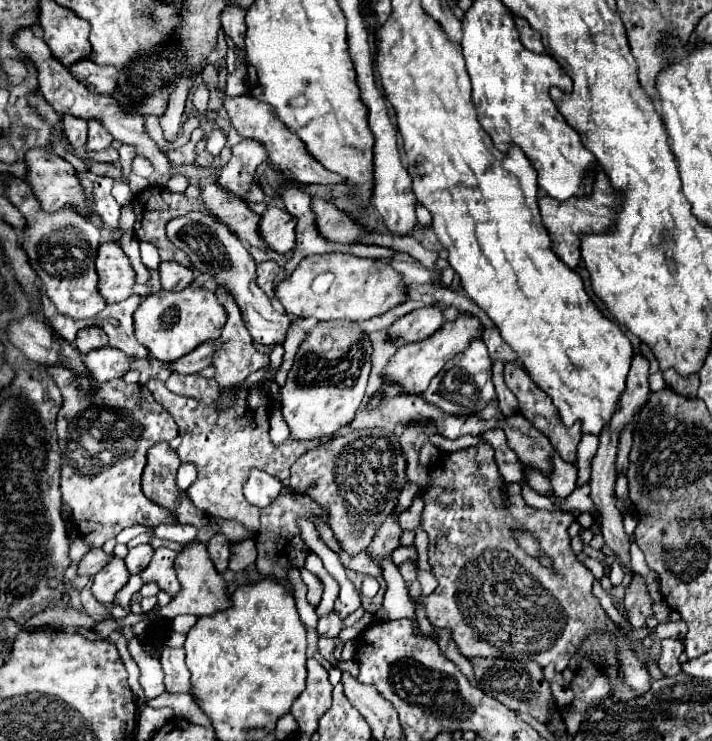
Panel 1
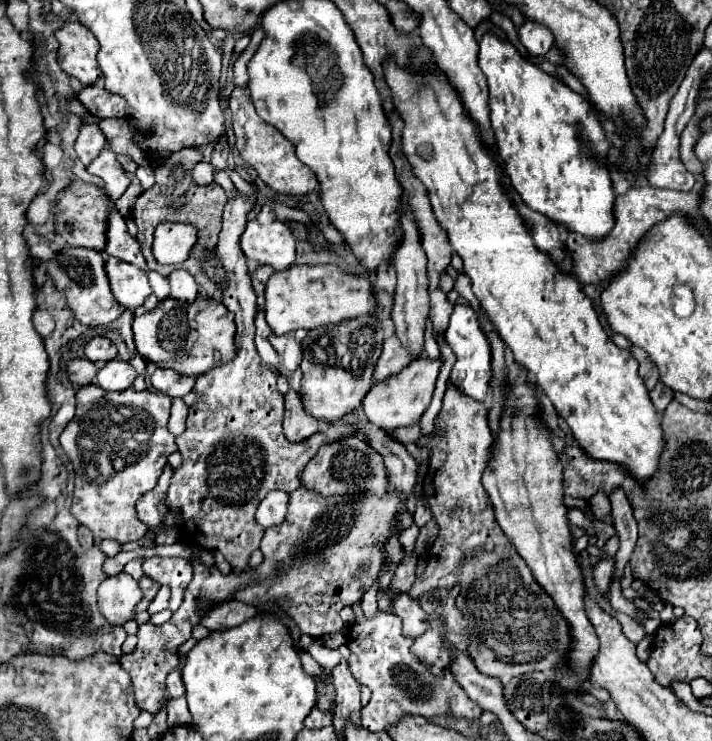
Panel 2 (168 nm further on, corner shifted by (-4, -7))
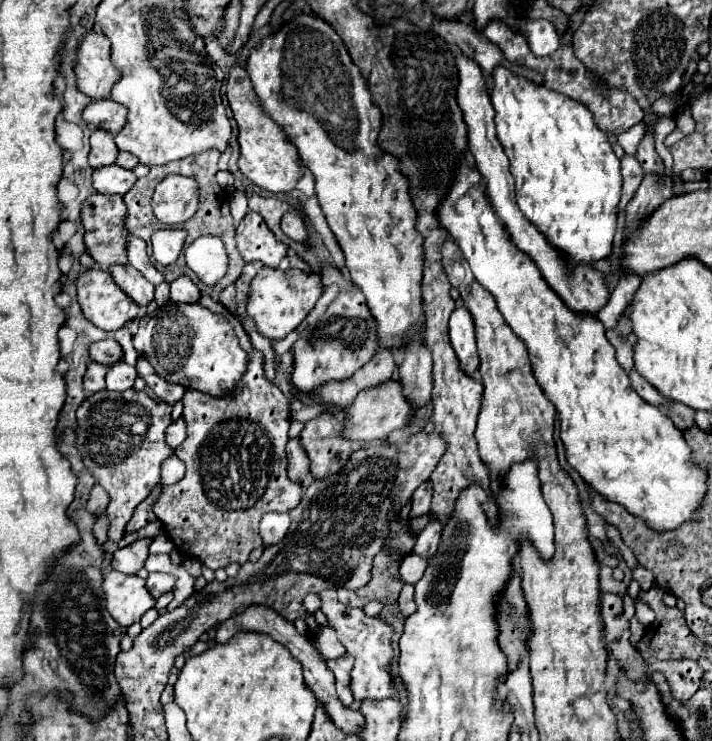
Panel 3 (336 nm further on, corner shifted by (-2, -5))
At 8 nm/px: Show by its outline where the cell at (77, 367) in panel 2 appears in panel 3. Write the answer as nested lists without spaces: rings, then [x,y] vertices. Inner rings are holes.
[[[91,361],[91,363],[87,365],[85,379],[83,379],[83,389],[85,389],[87,395],[105,389],[105,371],[107,371],[107,367],[101,365],[101,363]]]

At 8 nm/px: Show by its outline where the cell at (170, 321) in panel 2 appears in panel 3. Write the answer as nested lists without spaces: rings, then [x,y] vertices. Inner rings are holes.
[[[177,277],[171,283],[171,301],[175,303],[167,303],[153,315],[139,319],[139,331],[133,337],[133,347],[167,381],[219,397],[231,391],[237,379],[245,373],[247,353],[239,345],[239,339],[227,321],[227,315],[203,307],[197,303],[199,297],[201,291],[189,277]]]

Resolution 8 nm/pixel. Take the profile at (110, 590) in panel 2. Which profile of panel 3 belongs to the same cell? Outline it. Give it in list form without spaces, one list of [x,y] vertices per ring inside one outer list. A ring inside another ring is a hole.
[[[109,571],[103,579],[103,591],[109,613],[123,627],[139,621],[141,615],[155,605],[155,599],[145,587],[145,579],[137,575]]]

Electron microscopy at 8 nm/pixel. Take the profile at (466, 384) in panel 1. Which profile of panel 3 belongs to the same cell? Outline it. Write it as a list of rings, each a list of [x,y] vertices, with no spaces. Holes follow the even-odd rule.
[[[457,307],[449,319],[449,337],[457,353],[459,367],[467,375],[475,375],[479,369],[479,353],[475,345],[475,323],[465,307]]]

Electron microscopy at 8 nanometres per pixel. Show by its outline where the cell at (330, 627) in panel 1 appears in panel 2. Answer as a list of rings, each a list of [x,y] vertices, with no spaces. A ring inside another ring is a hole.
[[[389,483],[385,497],[375,497],[369,493],[365,499],[355,499],[353,495],[333,495],[333,497],[321,497],[319,493],[313,493],[311,489],[299,487],[295,493],[289,495],[289,511],[287,511],[287,521],[283,525],[265,529],[265,535],[261,539],[261,551],[265,555],[263,563],[259,567],[249,567],[245,571],[231,571],[229,575],[221,575],[215,565],[205,567],[199,563],[199,551],[195,551],[195,561],[193,561],[193,581],[185,589],[185,597],[181,607],[173,613],[173,617],[163,623],[163,625],[139,625],[137,637],[139,643],[133,653],[123,655],[119,659],[121,667],[131,675],[133,687],[135,687],[135,703],[139,709],[149,711],[157,715],[163,707],[163,701],[169,699],[169,693],[165,689],[165,679],[173,667],[179,663],[179,647],[191,639],[193,627],[199,625],[203,611],[219,601],[233,601],[239,599],[243,603],[251,605],[265,605],[275,601],[301,629],[301,633],[307,633],[311,637],[323,637],[325,633],[335,633],[343,629],[343,621],[339,617],[339,611],[345,605],[353,605],[355,601],[361,601],[365,591],[373,585],[377,579],[381,565],[383,565],[383,545],[393,533],[401,533],[413,523],[413,515],[407,511],[403,505],[405,501],[399,499],[395,493],[395,487]]]

